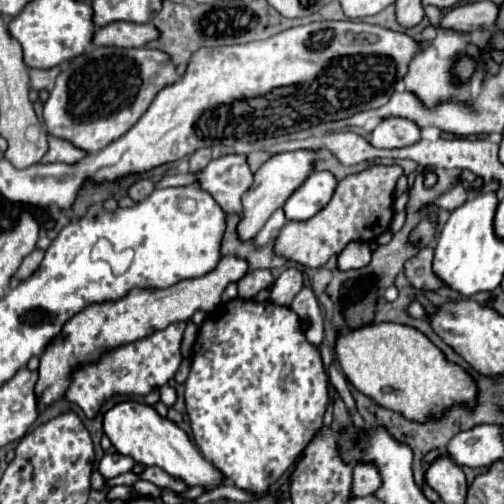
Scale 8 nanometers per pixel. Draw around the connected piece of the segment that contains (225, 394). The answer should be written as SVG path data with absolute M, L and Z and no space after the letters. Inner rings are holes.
M235 298L207 314L199 328L191 360L191 374L185 382L185 406L195 444L237 488L263 498L293 466L309 438L323 426L329 396L327 374L319 352L307 342L299 328L299 316L293 310L275 306L271 300L257 302Z

